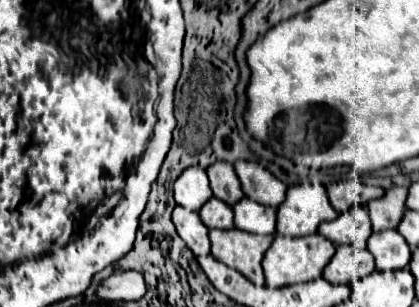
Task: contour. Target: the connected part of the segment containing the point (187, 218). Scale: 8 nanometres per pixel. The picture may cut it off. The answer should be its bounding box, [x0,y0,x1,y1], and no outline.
[172,206,210,256]

